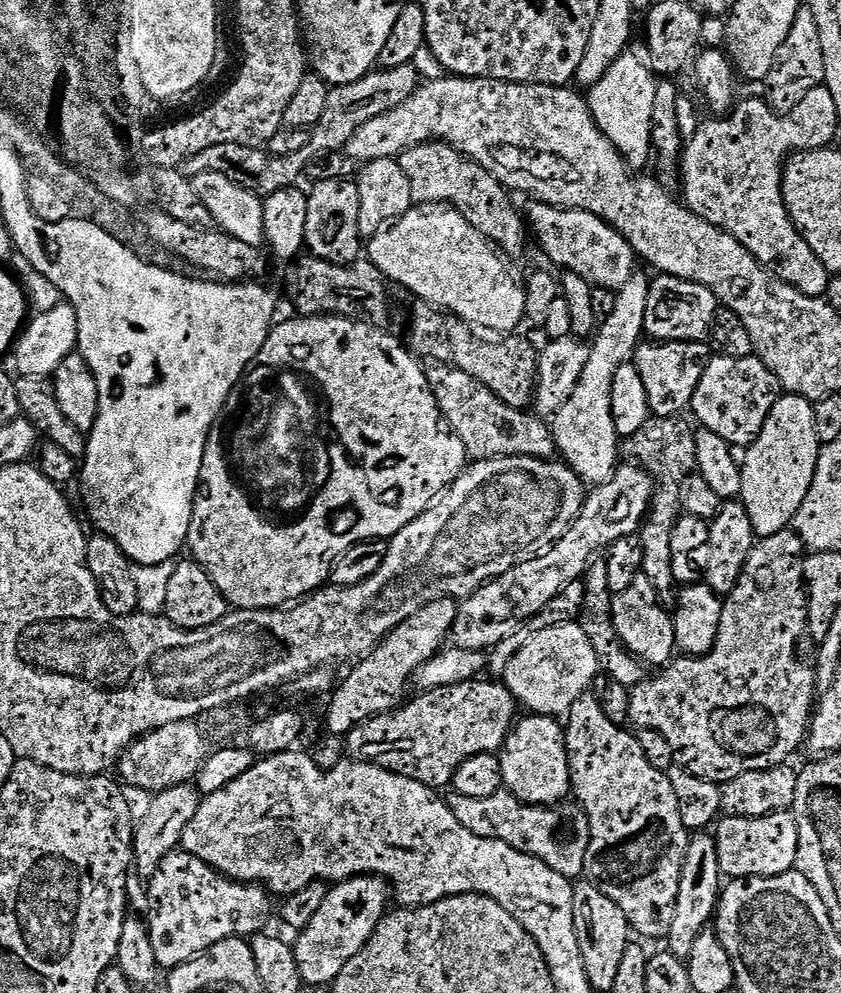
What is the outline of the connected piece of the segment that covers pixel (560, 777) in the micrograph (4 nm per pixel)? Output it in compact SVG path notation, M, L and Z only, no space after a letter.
M552 714L521 715L512 725L512 733L506 738L498 755L502 762L504 783L510 791L531 804L558 804L567 792L573 791L572 767L568 753L568 734Z

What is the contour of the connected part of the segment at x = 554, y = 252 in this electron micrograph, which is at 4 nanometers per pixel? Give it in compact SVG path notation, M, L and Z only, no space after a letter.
M533 199L531 203L526 208L531 235L540 239L545 254L561 264L561 269L582 274L594 286L617 290L638 271L636 247L605 216L585 208L563 208L545 200Z

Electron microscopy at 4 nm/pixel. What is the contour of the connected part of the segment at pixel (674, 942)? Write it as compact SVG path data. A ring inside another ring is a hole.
M708 830L697 831L684 849L684 865L678 886L678 902L674 906L674 922L670 922L666 937L670 951L685 958L692 953L694 942L698 942L698 934L702 934L702 930L713 923L721 891L722 873L716 837Z

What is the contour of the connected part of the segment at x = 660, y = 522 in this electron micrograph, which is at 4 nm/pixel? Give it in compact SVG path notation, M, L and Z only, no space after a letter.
M653 414L644 423L642 430L627 436L622 444L623 455L631 458L641 468L648 469L656 478L658 487L656 497L652 500L652 510L638 535L640 544L644 547L643 575L648 576L650 582L654 582L660 600L669 606L675 605L678 600L677 589L672 589L678 584L674 574L674 538L672 535L674 534L674 526L682 514L680 484L698 468L696 462L698 454L697 429L691 428L684 419L683 415L658 416Z

